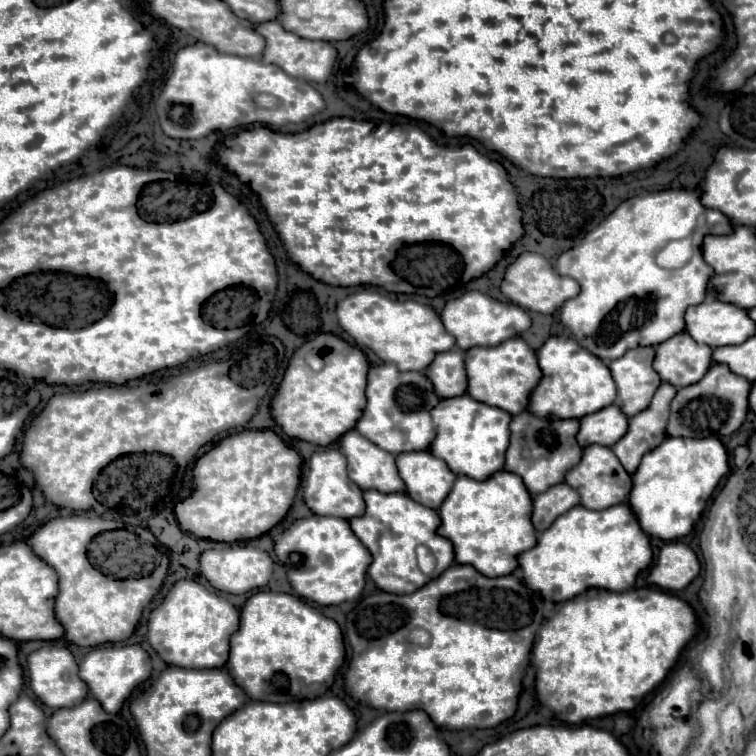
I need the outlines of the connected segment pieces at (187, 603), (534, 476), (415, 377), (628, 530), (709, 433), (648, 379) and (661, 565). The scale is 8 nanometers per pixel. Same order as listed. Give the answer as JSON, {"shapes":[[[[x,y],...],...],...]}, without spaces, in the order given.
{"shapes":[[[[176,581],[170,591],[164,595],[162,603],[152,609],[150,619],[148,619],[148,643],[152,649],[170,665],[176,667],[186,667],[186,669],[220,669],[228,661],[228,641],[230,635],[238,629],[238,619],[240,613],[238,609],[224,597],[218,595],[218,591],[208,589],[196,581]]],[[[528,411],[512,417],[510,423],[510,447],[506,451],[506,471],[522,477],[530,495],[538,495],[552,485],[564,481],[564,473],[580,461],[582,449],[576,443],[578,419],[552,419],[544,421]]],[[[384,363],[370,367],[366,385],[366,407],[356,423],[356,431],[376,443],[380,449],[398,455],[402,451],[424,451],[434,439],[430,409],[440,401],[426,375],[408,371],[400,373],[396,365]]],[[[626,503],[612,505],[604,511],[584,509],[576,505],[538,535],[532,549],[516,557],[522,571],[522,583],[538,589],[548,601],[568,601],[586,589],[626,591],[634,585],[636,575],[652,563],[648,535],[640,529],[636,517]]],[[[712,365],[694,385],[678,389],[670,403],[666,433],[672,437],[724,437],[734,433],[746,419],[750,381],[734,375],[726,365]]],[[[638,347],[608,363],[618,389],[616,403],[626,417],[634,417],[644,411],[662,383],[658,373],[652,369],[652,359],[654,347]]],[[[672,541],[660,549],[658,559],[652,565],[646,581],[668,591],[680,591],[698,573],[700,573],[700,563],[694,551],[680,541]]]]}

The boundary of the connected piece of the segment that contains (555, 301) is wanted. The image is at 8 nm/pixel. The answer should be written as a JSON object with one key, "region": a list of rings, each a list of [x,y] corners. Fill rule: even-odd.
{"region":[[[522,253],[512,265],[506,267],[500,291],[508,301],[520,305],[522,309],[536,311],[536,313],[552,313],[564,301],[568,301],[570,297],[576,297],[578,291],[580,291],[580,285],[572,277],[556,275],[552,265],[542,255],[538,255],[538,253]]]}

